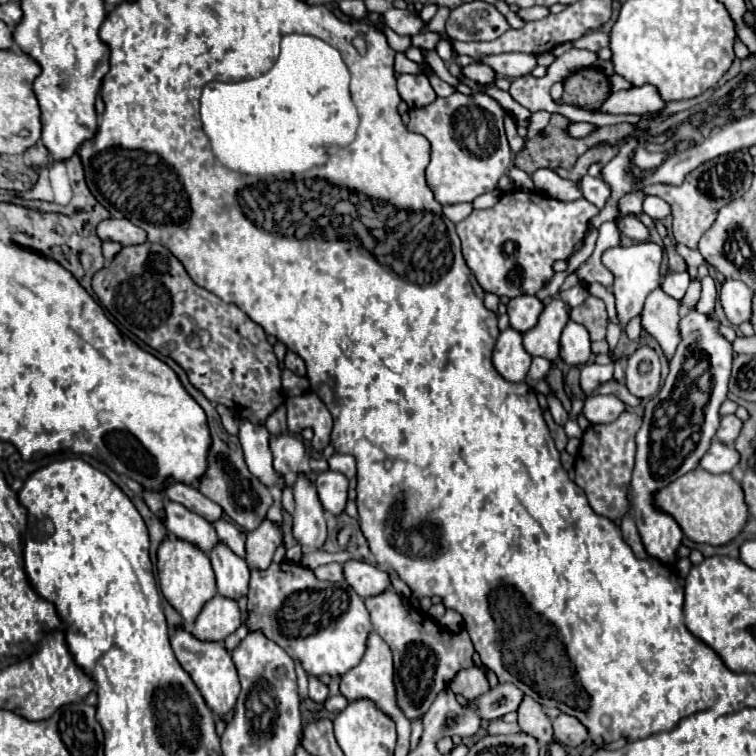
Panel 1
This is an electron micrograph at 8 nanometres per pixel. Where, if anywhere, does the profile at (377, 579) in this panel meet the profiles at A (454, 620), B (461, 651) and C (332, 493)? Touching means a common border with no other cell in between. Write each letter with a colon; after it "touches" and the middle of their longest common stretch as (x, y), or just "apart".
A: apart
B: touches (378, 594)
C: apart

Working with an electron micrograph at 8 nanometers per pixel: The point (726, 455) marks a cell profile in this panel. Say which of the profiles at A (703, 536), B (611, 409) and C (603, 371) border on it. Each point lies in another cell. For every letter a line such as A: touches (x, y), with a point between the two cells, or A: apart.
A: touches (714, 473)
B: apart
C: apart

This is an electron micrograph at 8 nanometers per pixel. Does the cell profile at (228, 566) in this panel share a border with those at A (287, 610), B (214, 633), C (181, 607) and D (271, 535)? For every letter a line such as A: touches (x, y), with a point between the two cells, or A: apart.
A: touches (248, 583)
B: touches (226, 597)
C: touches (213, 573)
D: touches (245, 563)

